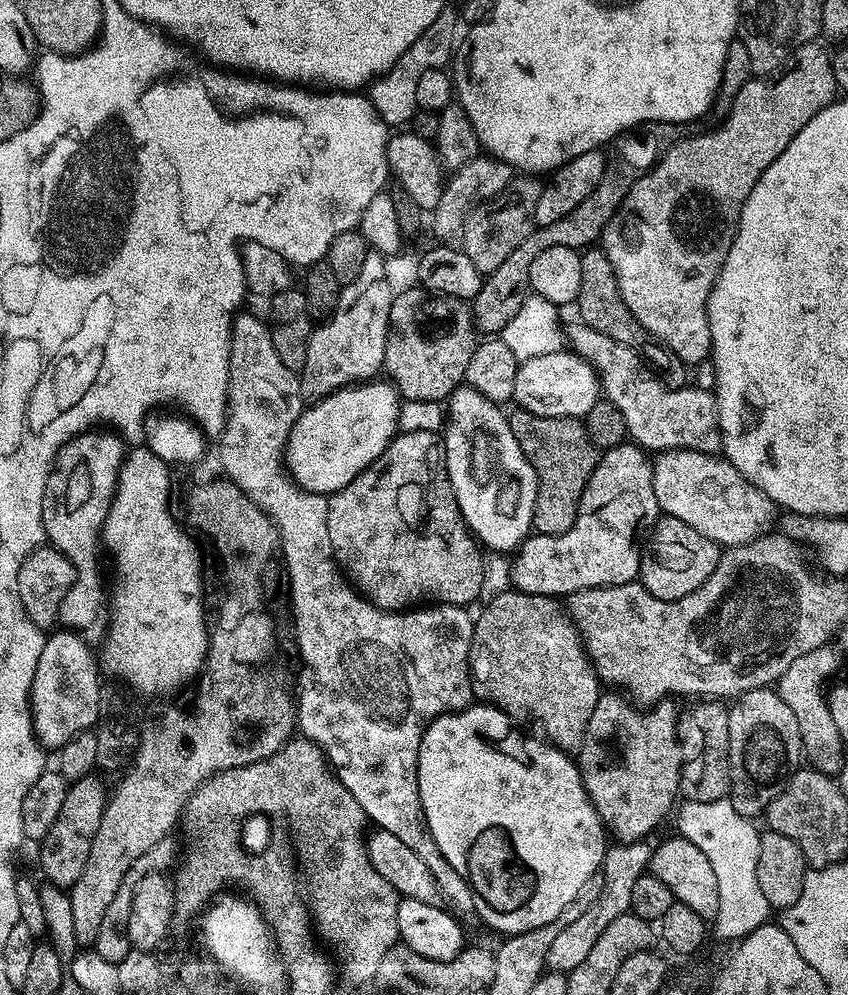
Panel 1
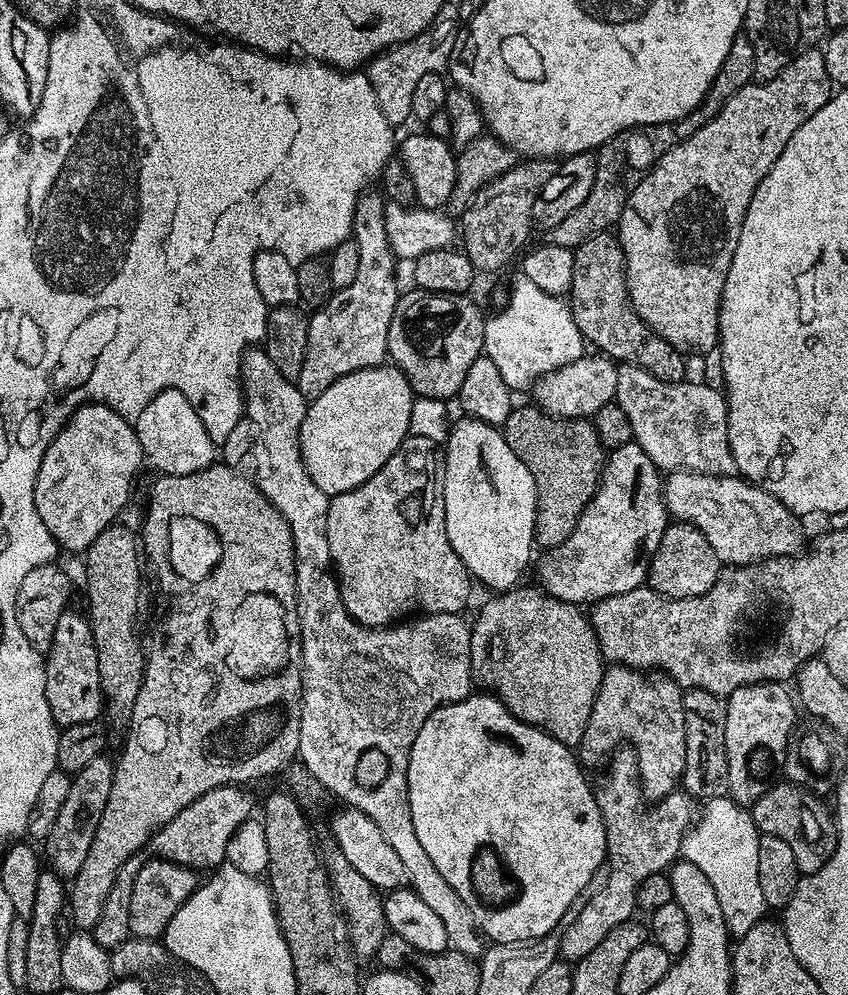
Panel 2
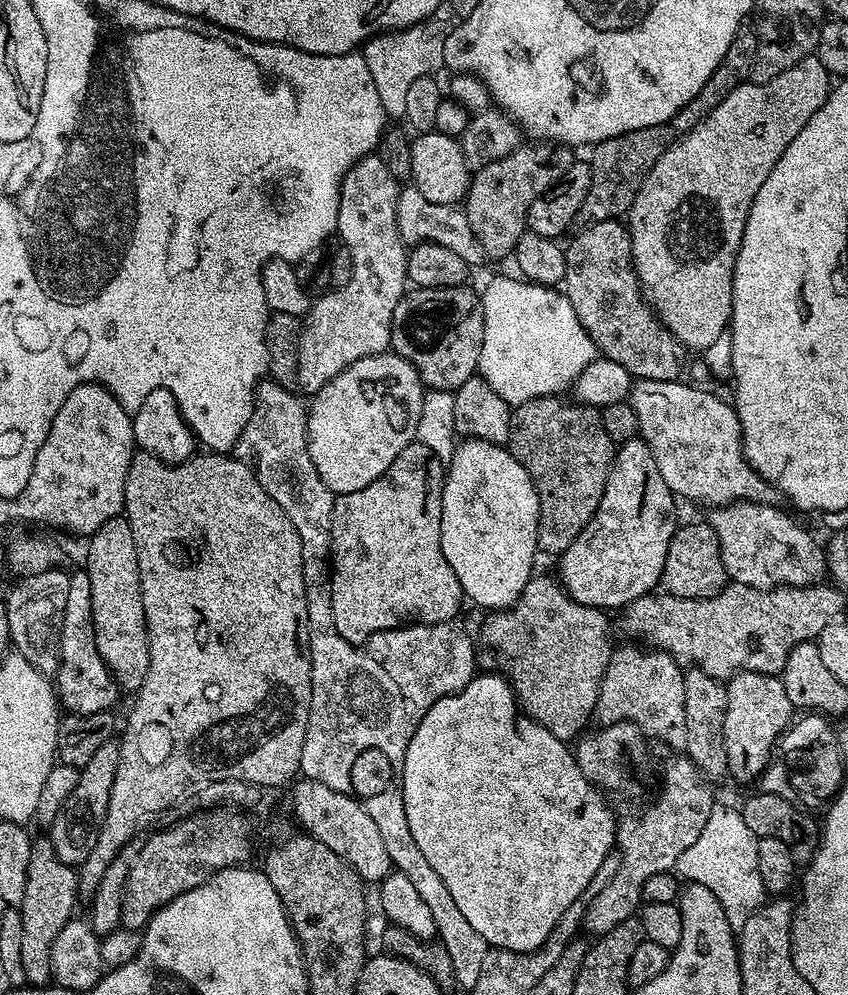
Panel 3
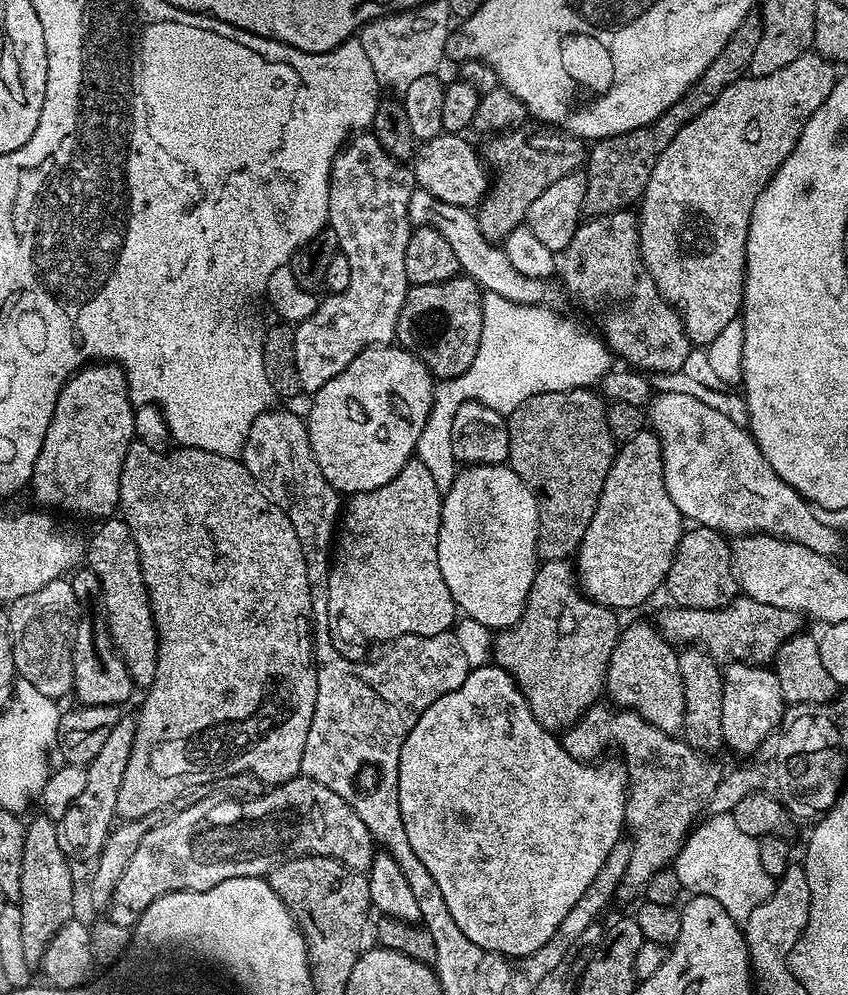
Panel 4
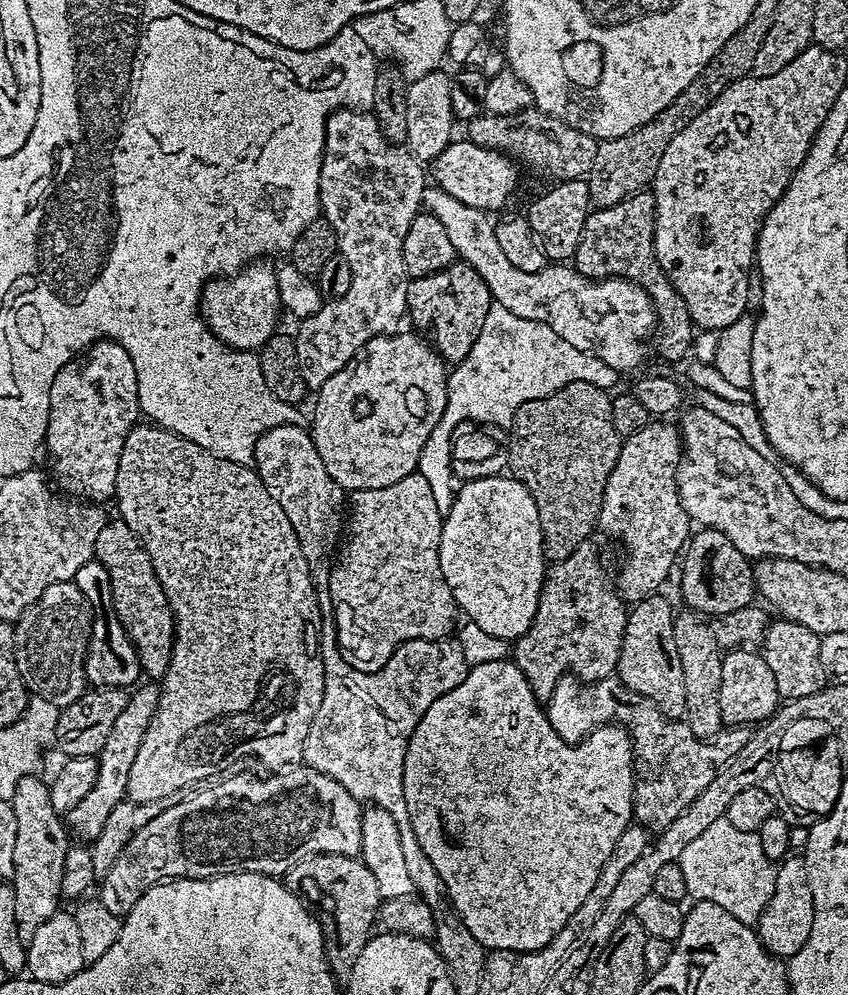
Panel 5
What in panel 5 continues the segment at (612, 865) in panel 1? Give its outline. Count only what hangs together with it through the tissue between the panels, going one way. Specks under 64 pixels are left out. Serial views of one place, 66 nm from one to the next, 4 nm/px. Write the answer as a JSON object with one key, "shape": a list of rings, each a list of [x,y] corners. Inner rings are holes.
{"shape":[[[567,675],[558,678],[558,682],[546,702],[548,721],[558,734],[558,738],[562,738],[562,742],[581,744],[584,738],[591,734],[594,727],[592,704],[616,704],[612,708],[613,714],[628,716],[626,727],[628,737],[632,739],[634,757],[632,814],[635,823],[642,824],[649,830],[663,830],[666,826],[670,826],[670,822],[674,822],[674,818],[678,818],[678,814],[682,810],[686,810],[686,806],[690,806],[690,802],[694,802],[694,798],[698,798],[698,794],[702,794],[702,790],[706,790],[706,786],[710,786],[710,782],[714,782],[717,774],[740,753],[742,746],[746,746],[750,735],[747,727],[728,726],[717,736],[713,736],[711,740],[699,740],[683,719],[663,716],[658,710],[658,706],[654,706],[654,702],[650,702],[642,694],[629,690],[615,675],[610,675],[605,680],[597,680],[595,683],[578,680],[575,676]]]}

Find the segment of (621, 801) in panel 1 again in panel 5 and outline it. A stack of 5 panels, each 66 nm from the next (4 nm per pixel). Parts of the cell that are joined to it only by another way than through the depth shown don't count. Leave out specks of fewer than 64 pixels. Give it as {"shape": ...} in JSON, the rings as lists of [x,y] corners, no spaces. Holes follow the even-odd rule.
{"shape":[[[664,594],[647,596],[645,600],[639,600],[628,608],[628,621],[622,638],[622,650],[618,658],[618,666],[615,675],[632,692],[645,696],[663,716],[680,718],[687,713],[686,706],[686,681],[682,679],[682,658],[678,654],[678,646],[674,646],[674,630],[672,621],[674,619],[674,608],[668,605]]]}

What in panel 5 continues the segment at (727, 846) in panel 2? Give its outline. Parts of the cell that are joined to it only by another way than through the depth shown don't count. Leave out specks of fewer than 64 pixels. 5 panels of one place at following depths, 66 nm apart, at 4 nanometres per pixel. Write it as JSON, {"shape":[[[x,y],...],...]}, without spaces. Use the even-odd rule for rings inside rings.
{"shape":[[[725,818],[718,822],[713,822],[707,830],[698,834],[686,850],[682,850],[678,863],[682,866],[682,874],[686,877],[686,890],[688,896],[693,901],[714,902],[714,906],[722,906],[722,910],[727,910],[729,914],[734,914],[744,924],[752,926],[760,919],[762,910],[770,902],[770,894],[774,894],[774,878],[776,868],[773,861],[762,852],[762,842],[755,832],[737,830],[730,826],[730,822]]]}

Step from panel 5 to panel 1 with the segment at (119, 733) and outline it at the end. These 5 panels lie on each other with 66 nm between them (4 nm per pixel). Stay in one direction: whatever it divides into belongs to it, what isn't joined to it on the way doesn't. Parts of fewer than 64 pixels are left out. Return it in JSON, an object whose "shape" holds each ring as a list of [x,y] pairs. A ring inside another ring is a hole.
{"shape":[[[89,774],[69,783],[62,810],[58,810],[58,818],[54,818],[50,834],[39,841],[40,868],[44,871],[45,878],[56,888],[72,889],[82,870],[86,870],[86,858],[90,858],[90,846],[94,843],[94,834],[98,834],[98,822],[102,822],[102,814],[110,795],[109,789],[104,789],[99,778],[101,779],[99,775]]]}

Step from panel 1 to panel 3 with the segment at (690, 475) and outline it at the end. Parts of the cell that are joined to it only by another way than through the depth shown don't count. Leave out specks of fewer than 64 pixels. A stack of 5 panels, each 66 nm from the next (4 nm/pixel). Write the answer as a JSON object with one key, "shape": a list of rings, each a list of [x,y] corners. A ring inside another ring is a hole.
{"shape":[[[736,501],[711,511],[713,513],[708,517],[708,523],[715,530],[719,540],[724,573],[733,583],[754,586],[755,589],[809,587],[819,583],[819,579],[827,573],[827,555],[823,547],[818,546],[804,527],[776,507],[774,504]]]}

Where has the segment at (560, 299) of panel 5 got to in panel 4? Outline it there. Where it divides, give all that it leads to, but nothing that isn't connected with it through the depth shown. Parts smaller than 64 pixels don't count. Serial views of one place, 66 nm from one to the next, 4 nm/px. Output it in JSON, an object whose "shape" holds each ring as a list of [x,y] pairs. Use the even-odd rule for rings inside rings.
{"shape":[[[417,187],[414,194],[410,194],[408,207],[408,221],[417,228],[432,227],[440,229],[443,238],[450,242],[451,249],[460,259],[460,271],[463,275],[471,276],[475,284],[479,284],[484,292],[502,294],[502,298],[510,298],[510,302],[519,304],[549,303],[552,296],[552,284],[538,278],[526,278],[526,274],[518,274],[510,258],[506,258],[503,247],[499,243],[490,241],[478,228],[475,215],[462,206],[450,206],[450,202],[442,202],[434,198],[434,194],[426,194],[426,190]]]}

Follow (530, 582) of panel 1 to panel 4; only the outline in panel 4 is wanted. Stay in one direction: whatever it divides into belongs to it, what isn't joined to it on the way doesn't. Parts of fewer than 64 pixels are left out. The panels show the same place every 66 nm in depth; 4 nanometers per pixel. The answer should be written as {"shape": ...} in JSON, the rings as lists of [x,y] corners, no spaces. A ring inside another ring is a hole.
{"shape":[[[645,430],[634,434],[634,438],[619,445],[613,464],[610,466],[601,498],[597,504],[592,523],[580,539],[580,546],[574,557],[574,571],[578,577],[578,587],[588,599],[613,610],[636,608],[644,604],[656,592],[656,587],[668,579],[668,571],[676,553],[681,536],[686,531],[686,521],[681,516],[674,498],[666,490],[662,446],[656,433]]]}

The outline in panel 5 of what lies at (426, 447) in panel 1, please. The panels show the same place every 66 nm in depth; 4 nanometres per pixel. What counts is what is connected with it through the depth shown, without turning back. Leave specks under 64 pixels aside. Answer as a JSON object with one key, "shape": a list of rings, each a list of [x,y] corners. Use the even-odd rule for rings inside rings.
{"shape":[[[419,471],[412,472],[406,478],[402,478],[402,482],[394,482],[394,486],[363,488],[351,493],[350,507],[346,512],[346,535],[343,537],[342,547],[338,552],[338,559],[332,565],[329,590],[330,598],[332,599],[332,615],[334,615],[336,623],[336,643],[344,653],[346,662],[359,672],[382,670],[384,663],[392,656],[392,651],[399,644],[405,644],[408,640],[442,640],[453,635],[452,631],[456,628],[458,607],[454,594],[451,593],[450,586],[444,581],[442,566],[439,565],[441,523],[442,513],[436,508],[434,494],[430,494],[430,486],[426,486],[426,478],[422,478]]]}

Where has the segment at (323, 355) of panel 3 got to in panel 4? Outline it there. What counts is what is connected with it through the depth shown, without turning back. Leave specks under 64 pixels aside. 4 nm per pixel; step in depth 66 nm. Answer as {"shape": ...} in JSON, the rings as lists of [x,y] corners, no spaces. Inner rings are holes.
{"shape":[[[356,134],[345,143],[334,158],[330,170],[328,195],[328,228],[340,243],[339,255],[350,262],[350,286],[346,290],[325,295],[310,317],[295,325],[294,362],[298,366],[301,389],[308,394],[318,394],[326,382],[354,362],[362,350],[378,344],[391,345],[396,338],[398,314],[409,290],[406,276],[406,246],[414,225],[408,221],[410,194],[417,190],[416,175],[407,163],[390,158],[386,150],[371,134]]]}

